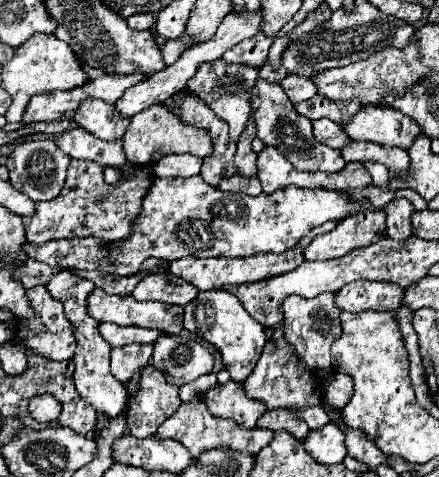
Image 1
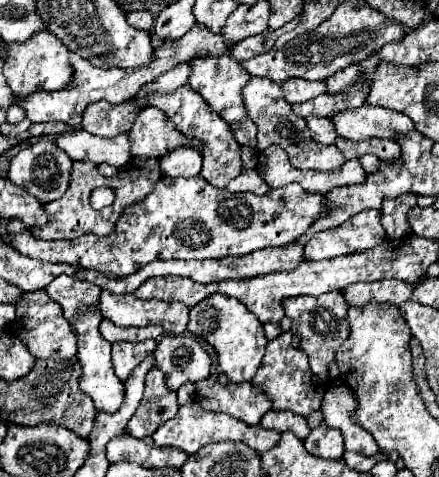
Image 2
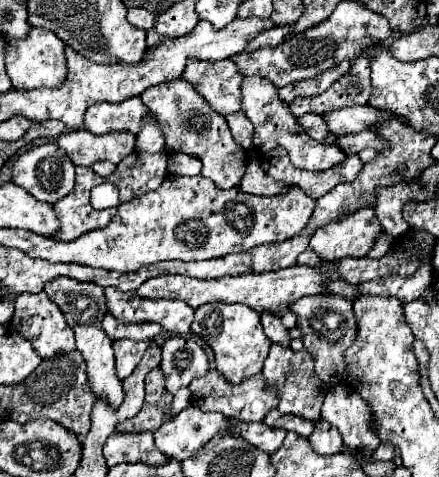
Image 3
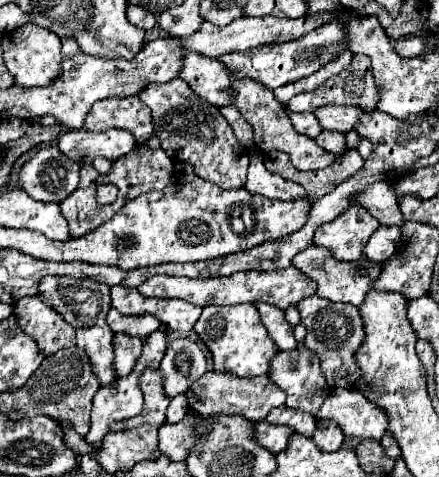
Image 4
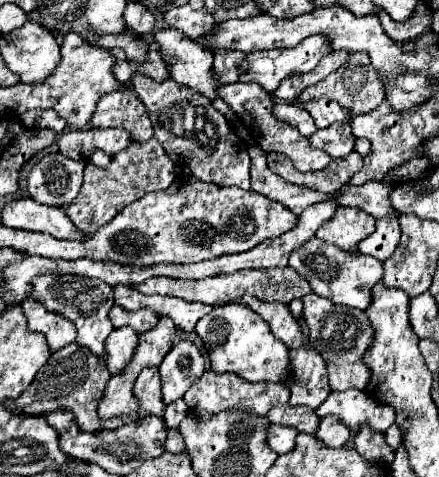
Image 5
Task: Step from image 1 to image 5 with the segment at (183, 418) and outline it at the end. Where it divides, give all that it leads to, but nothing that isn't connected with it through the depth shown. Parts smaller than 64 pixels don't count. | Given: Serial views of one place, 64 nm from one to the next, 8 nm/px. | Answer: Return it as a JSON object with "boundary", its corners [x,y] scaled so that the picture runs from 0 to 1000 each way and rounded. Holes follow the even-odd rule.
{"boundary":[[[620,889],[610,897],[610,935],[620,935],[620,943],[633,952],[665,948],[665,939],[674,935],[674,914],[679,914],[674,897]],[[387,897],[387,901],[383,901],[383,922],[378,922],[374,939],[378,939],[383,948],[401,948],[401,952],[424,948],[424,939],[419,939],[419,922],[415,922],[415,914],[405,910],[401,897]]]}

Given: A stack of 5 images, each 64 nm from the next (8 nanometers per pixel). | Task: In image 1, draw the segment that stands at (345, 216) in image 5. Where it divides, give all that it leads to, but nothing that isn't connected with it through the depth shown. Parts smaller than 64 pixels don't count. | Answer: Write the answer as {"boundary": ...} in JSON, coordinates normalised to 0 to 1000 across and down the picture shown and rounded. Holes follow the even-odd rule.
{"boundary":[[[856,440],[856,444],[815,444],[806,453],[793,453],[784,461],[770,465],[770,474],[747,486],[747,491],[729,491],[720,495],[702,520],[692,524],[692,541],[697,545],[747,545],[747,541],[774,541],[788,537],[797,524],[811,520],[829,520],[852,512],[856,503],[870,503],[879,495],[879,478],[875,478],[875,440]]]}

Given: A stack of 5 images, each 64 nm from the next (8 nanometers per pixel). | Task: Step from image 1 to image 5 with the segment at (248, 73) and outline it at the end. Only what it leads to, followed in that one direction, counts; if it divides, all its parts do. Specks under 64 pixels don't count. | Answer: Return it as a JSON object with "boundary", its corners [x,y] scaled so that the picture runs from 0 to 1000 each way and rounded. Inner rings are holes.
{"boundary":[[[374,59],[374,63],[355,67],[351,88],[360,92],[369,122],[383,134],[392,168],[401,168],[415,180],[428,180],[428,184],[465,197],[478,210],[497,201],[497,193],[492,193],[497,189],[497,168],[492,168],[492,155],[483,151],[487,117],[483,117],[478,105],[460,101],[451,88],[442,88],[437,80],[428,80],[419,67],[410,67],[401,59]]]}

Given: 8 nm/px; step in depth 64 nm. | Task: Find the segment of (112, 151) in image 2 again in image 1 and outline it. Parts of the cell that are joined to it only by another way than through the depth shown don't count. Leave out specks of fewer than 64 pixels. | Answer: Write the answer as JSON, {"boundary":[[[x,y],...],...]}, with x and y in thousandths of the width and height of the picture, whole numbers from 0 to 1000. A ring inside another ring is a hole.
{"boundary":[[[159,268],[155,277],[128,289],[128,306],[178,335],[210,335],[232,348],[278,352],[287,344],[287,323],[278,310],[278,294],[223,294],[191,268]]]}

